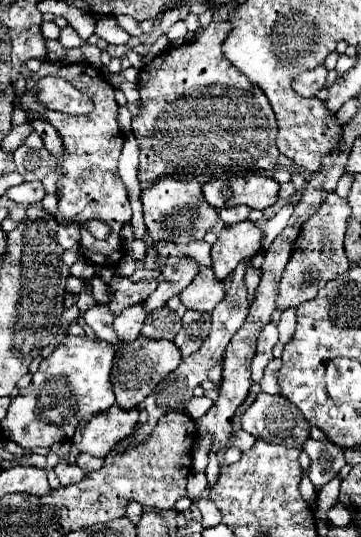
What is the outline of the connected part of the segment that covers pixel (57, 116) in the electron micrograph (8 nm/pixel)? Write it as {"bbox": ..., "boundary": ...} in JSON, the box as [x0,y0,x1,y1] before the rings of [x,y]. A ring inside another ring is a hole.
{"bbox":[20,61,132,265],"boundary":[[[46,61],[40,71],[34,73],[34,85],[30,87],[30,91],[26,91],[20,99],[22,109],[26,109],[30,113],[30,119],[34,119],[36,115],[42,115],[44,119],[48,119],[54,129],[60,133],[60,137],[64,139],[64,147],[66,147],[66,157],[64,163],[60,167],[60,171],[64,173],[64,179],[58,183],[58,213],[56,213],[56,221],[78,221],[82,225],[86,225],[88,221],[96,219],[96,221],[108,221],[114,225],[114,233],[110,233],[106,239],[94,239],[86,227],[82,227],[82,241],[80,241],[80,249],[82,255],[92,261],[94,265],[116,265],[120,261],[120,257],[124,255],[124,247],[120,243],[120,229],[126,221],[130,221],[132,211],[130,211],[130,201],[128,201],[128,193],[126,187],[118,175],[118,157],[122,151],[122,143],[124,143],[124,135],[120,133],[118,125],[116,125],[116,115],[118,115],[118,103],[114,99],[114,89],[110,83],[104,81],[102,73],[86,63],[74,63],[74,65],[54,65],[52,61]],[[46,75],[54,75],[54,77],[62,77],[68,83],[72,83],[76,89],[80,89],[84,95],[88,95],[94,101],[94,111],[90,111],[88,115],[70,115],[70,113],[60,113],[60,111],[52,111],[46,109],[44,105],[38,103],[38,99],[34,97],[36,93],[36,83],[46,77]]]}

